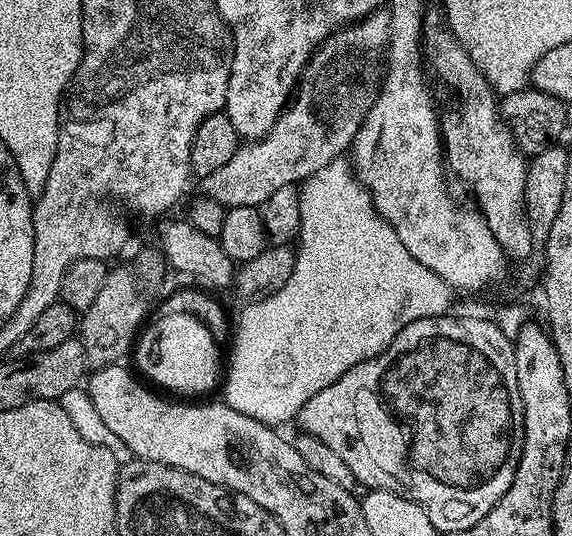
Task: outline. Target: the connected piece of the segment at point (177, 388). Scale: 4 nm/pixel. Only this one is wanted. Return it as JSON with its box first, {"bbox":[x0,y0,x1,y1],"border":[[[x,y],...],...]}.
{"bbox":[135,315,223,394],"border":[[[191,315],[158,316],[156,320],[157,322],[155,322],[150,329],[148,326],[148,328],[140,334],[139,340],[136,342],[135,357],[137,353],[138,365],[136,365],[136,368],[140,370],[154,386],[162,385],[162,387],[157,387],[160,387],[162,390],[170,389],[170,391],[165,390],[170,394],[212,394],[209,392],[211,392],[216,385],[218,388],[219,378],[223,373],[223,353],[221,357],[220,351],[217,350],[220,349],[219,343],[213,338],[211,331],[207,331],[207,327],[205,327],[203,323],[199,323],[199,319],[195,319]]]}

